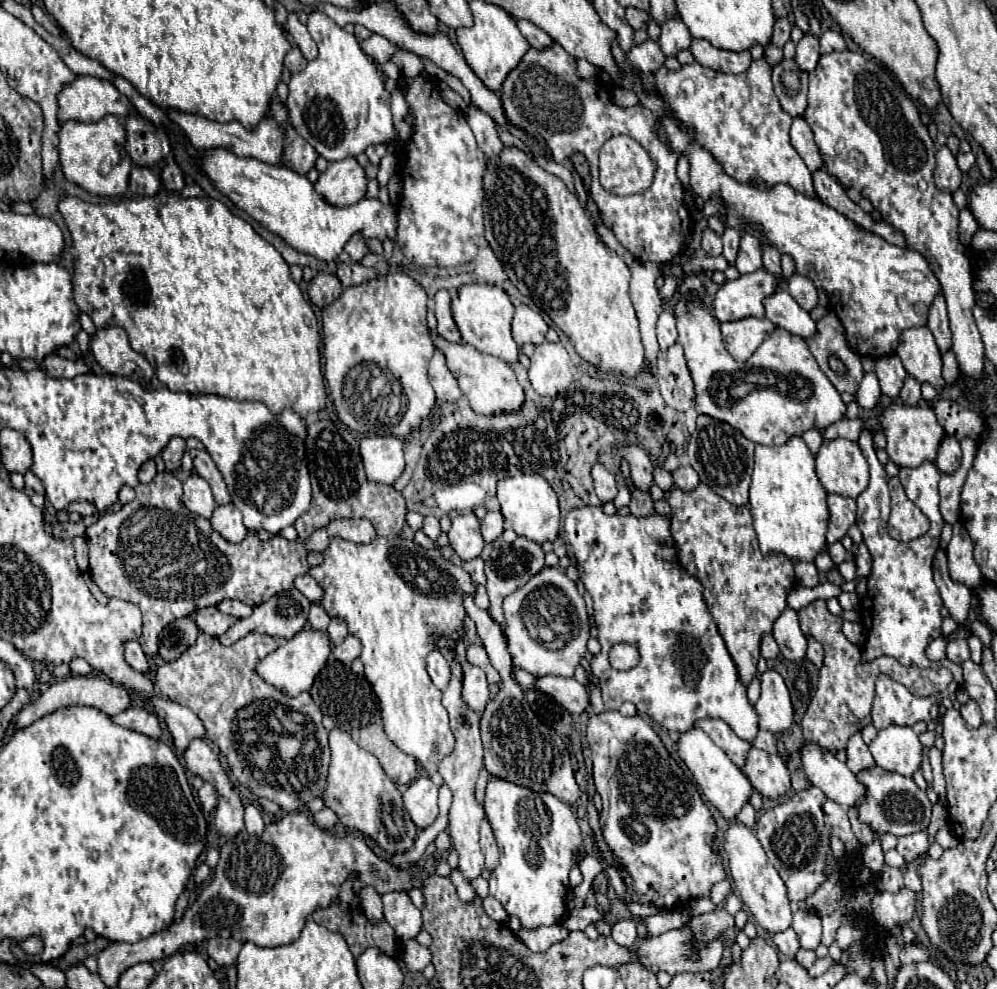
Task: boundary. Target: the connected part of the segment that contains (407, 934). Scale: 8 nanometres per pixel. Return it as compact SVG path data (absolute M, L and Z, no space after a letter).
M392 891L382 895L384 919L396 929L396 935L406 941L414 939L422 929L420 909L414 907L406 891Z

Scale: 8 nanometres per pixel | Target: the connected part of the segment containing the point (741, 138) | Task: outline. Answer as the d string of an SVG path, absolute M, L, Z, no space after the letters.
M764 57L752 61L748 71L740 75L728 75L692 63L682 65L680 71L662 67L654 75L654 85L676 119L692 129L696 141L712 153L726 175L738 183L756 185L758 189L786 183L802 195L816 197L812 173L790 143L788 131L792 117L782 111L770 75L772 67Z

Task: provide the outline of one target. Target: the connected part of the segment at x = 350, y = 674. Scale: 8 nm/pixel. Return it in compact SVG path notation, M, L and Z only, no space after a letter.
M330 657L330 661L326 663L326 667L320 671L320 675L314 681L314 687L310 691L312 699L318 701L320 709L324 715L328 715L334 725L346 733L350 733L354 737L354 741L374 753L378 757L378 761L382 763L386 775L398 785L398 783L412 783L416 779L416 769L418 763L410 757L404 755L386 735L382 729L382 719L380 719L380 711L378 711L378 699L370 687L370 683L366 681L366 677L356 675L350 667L346 667L344 663L336 661L334 657Z

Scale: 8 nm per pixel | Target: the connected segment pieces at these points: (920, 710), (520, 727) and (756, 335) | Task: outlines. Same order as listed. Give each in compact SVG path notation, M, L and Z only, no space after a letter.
M948 660L948 667L954 673L952 691L944 691L932 697L914 697L904 685L880 675L876 681L876 697L872 705L872 725L876 729L886 729L888 725L908 725L918 721L930 721L930 707L946 695L956 693L962 683L962 667Z
M472 597L464 599L464 607L468 611L468 617L476 623L478 635L484 643L484 649L490 657L492 667L502 677L502 687L496 695L496 699L488 701L484 713L482 713L482 743L484 743L484 765L490 775L500 775L502 779L508 779L516 785L528 787L532 791L544 793L548 791L548 779L556 777L556 797L568 805L574 805L580 795L580 787L574 779L574 767L570 761L570 751L562 737L542 725L536 715L532 713L528 701L524 699L524 693L520 685L512 677L512 657L508 655L504 635L500 635L500 625L494 623L488 613L474 605Z
M740 319L730 323L720 323L722 339L726 343L728 353L736 361L746 361L758 345L774 331L774 325L768 319Z

